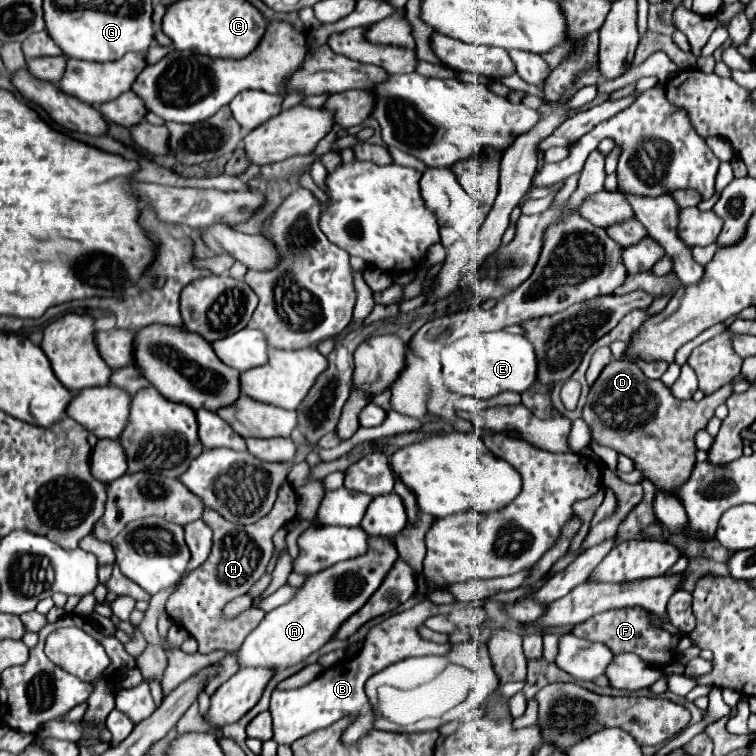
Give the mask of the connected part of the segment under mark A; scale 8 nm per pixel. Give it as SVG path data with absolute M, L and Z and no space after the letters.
M370 538L370 548L364 556L334 564L334 568L326 568L324 572L308 576L294 600L268 612L254 632L246 636L244 644L236 652L238 666L264 666L276 672L304 662L312 652L318 652L326 642L330 642L338 628L368 602L396 558L398 552L390 542L386 542L386 538Z

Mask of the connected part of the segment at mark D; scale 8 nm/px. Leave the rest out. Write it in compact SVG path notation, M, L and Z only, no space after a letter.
M612 360L590 386L582 420L592 430L592 440L600 446L608 446L636 462L636 468L644 472L644 478L652 480L658 488L674 494L674 488L686 480L694 466L694 434L706 428L714 410L726 402L732 394L732 386L738 380L746 380L742 374L730 384L722 386L714 394L704 396L700 402L676 400L668 386L660 380L650 380L630 360Z

